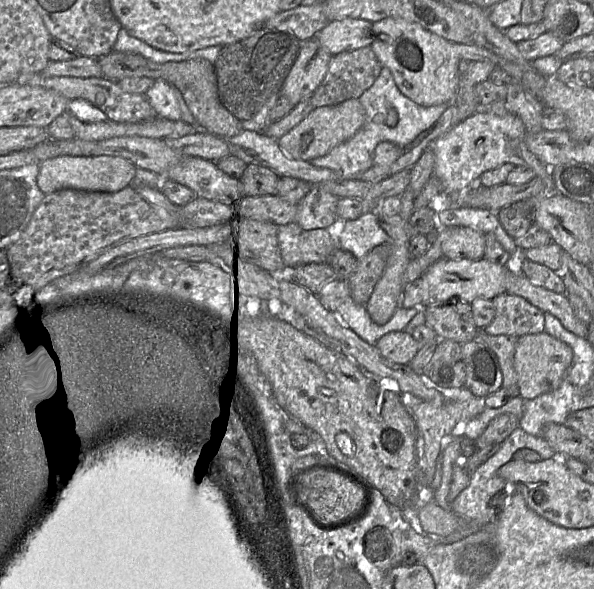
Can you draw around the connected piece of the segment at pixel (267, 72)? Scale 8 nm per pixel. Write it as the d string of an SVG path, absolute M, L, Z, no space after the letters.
M259 28L249 37L223 46L214 63L220 103L240 121L252 118L270 96L280 92L301 43L292 32Z

